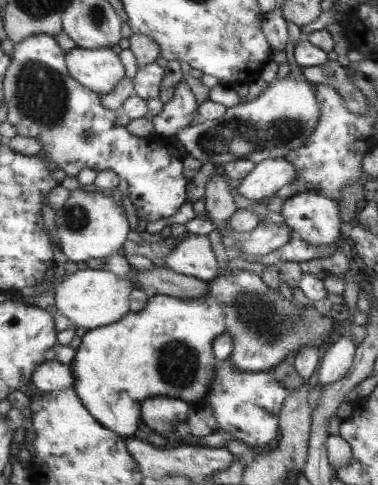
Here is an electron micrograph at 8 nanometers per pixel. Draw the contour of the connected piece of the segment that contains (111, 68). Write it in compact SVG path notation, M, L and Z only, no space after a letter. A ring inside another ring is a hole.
M80 48L64 53L68 75L88 91L101 97L110 93L124 77L124 68L111 48Z

